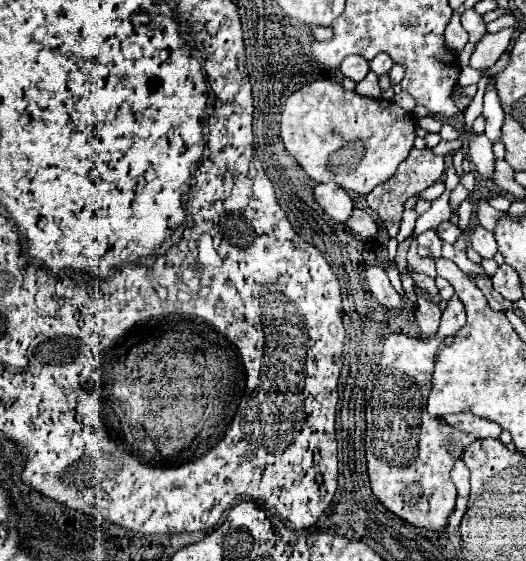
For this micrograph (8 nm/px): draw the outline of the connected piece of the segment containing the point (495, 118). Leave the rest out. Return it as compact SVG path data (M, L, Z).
M490 78L486 94L484 94L484 110L482 116L486 118L486 136L496 142L500 138L500 128L502 128L502 120L504 120L504 112L498 100L498 94L494 90L494 78Z

